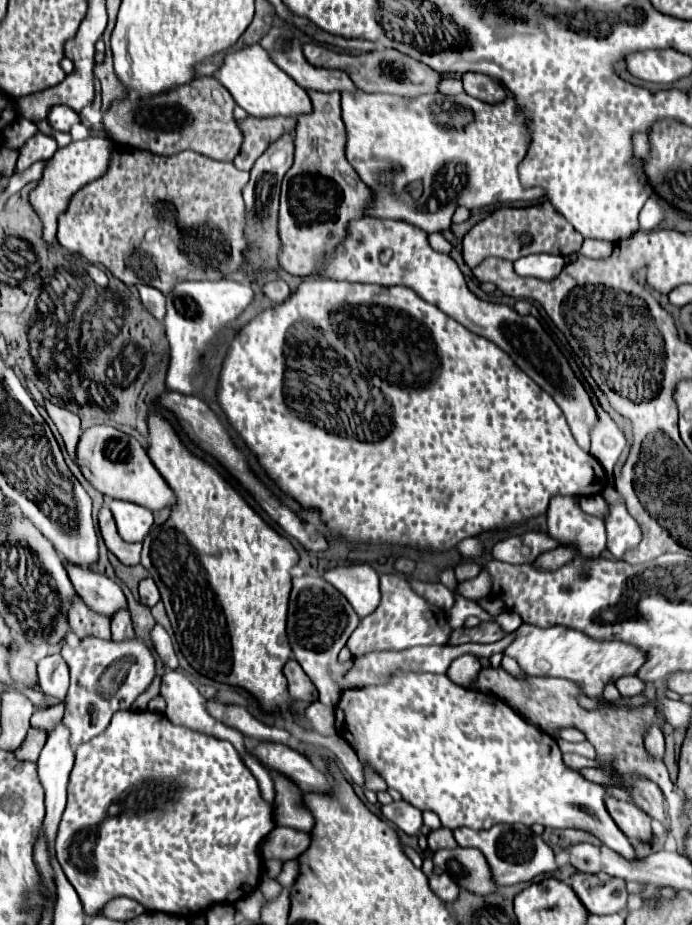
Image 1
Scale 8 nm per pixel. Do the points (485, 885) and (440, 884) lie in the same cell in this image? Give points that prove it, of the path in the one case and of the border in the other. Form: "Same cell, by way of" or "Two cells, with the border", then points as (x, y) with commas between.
Two cells, with the border (443, 873), (447, 873), (462, 890)

